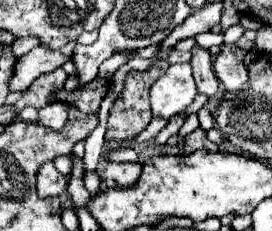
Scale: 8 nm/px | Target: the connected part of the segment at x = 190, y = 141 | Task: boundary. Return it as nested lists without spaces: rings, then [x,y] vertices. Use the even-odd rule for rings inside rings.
[[[197,128],[187,136],[185,146],[183,146],[183,154],[191,154],[191,152],[197,152],[197,150],[209,150],[209,152],[217,152],[219,150],[217,144],[207,140],[207,132],[203,128]]]

